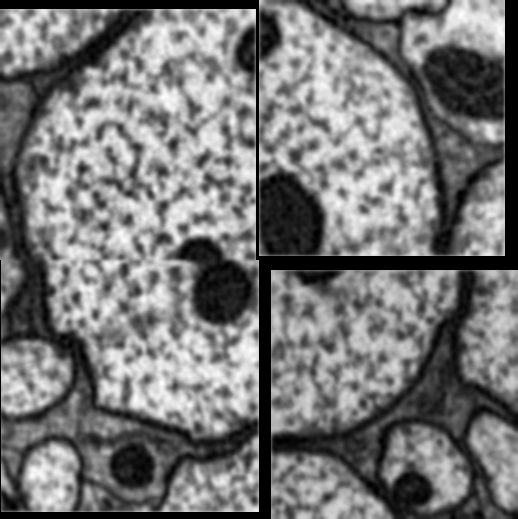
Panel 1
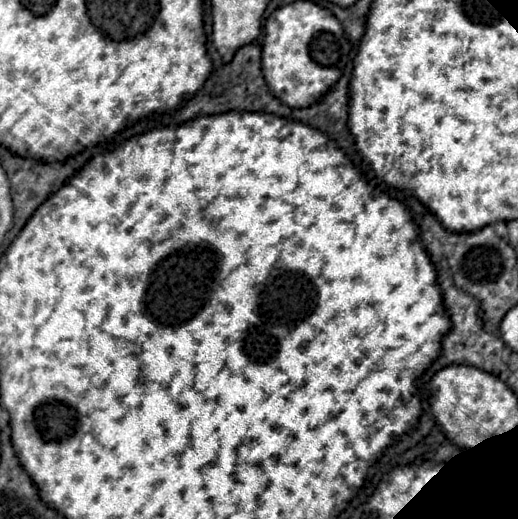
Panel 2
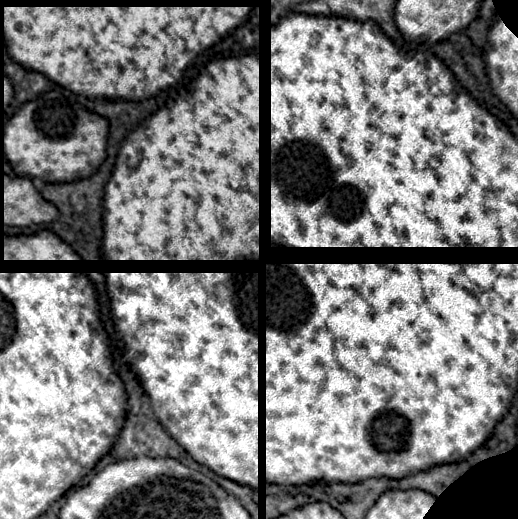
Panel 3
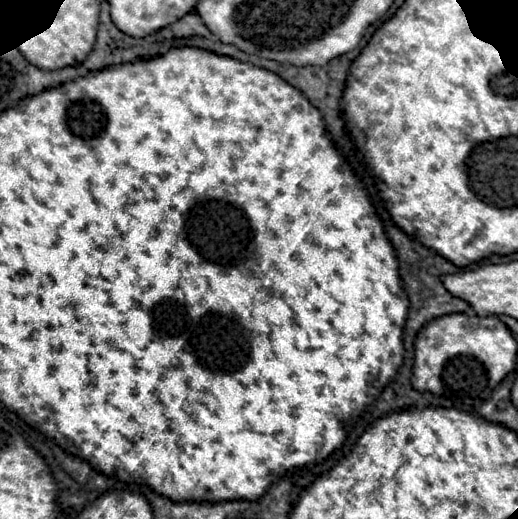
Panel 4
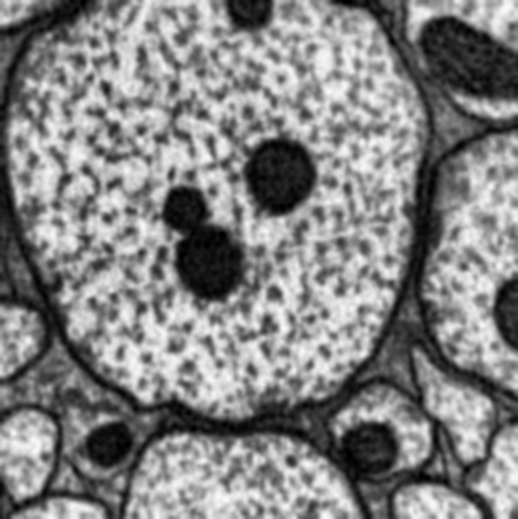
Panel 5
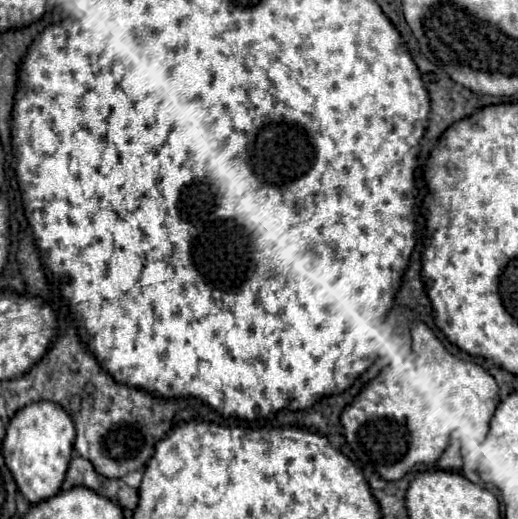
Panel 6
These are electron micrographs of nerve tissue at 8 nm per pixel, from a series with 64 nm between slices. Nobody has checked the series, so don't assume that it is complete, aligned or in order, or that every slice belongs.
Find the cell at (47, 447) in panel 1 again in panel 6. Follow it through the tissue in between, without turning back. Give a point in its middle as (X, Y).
(38, 446)

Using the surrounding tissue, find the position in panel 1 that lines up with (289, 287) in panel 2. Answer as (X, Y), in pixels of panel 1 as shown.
(230, 299)

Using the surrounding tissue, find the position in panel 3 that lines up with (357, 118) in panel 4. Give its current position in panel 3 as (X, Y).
(118, 398)

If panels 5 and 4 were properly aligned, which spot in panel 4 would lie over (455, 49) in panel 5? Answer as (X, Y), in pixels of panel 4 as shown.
(267, 19)

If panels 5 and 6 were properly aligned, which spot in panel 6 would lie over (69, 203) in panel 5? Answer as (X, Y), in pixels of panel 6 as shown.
(83, 201)

